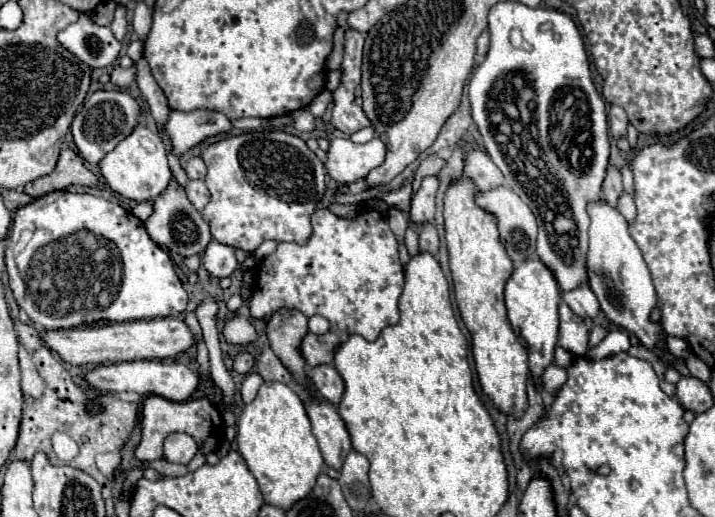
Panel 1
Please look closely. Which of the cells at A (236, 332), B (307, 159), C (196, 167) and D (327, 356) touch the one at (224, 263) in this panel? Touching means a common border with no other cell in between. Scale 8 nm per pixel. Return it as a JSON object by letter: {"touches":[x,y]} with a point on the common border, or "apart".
{"A":"apart","B":{"touches":[223,243]},"C":"apart","D":"apart"}

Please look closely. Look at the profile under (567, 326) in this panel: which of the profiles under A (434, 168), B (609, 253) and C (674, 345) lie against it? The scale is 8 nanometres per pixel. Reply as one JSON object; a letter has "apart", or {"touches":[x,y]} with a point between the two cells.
{"A":"apart","B":"apart","C":"apart"}

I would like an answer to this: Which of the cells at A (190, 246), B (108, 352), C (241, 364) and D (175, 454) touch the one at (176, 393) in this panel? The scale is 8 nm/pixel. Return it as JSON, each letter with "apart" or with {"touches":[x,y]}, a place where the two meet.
{"A":"apart","B":{"touches":[133,360]},"C":"apart","D":"apart"}

